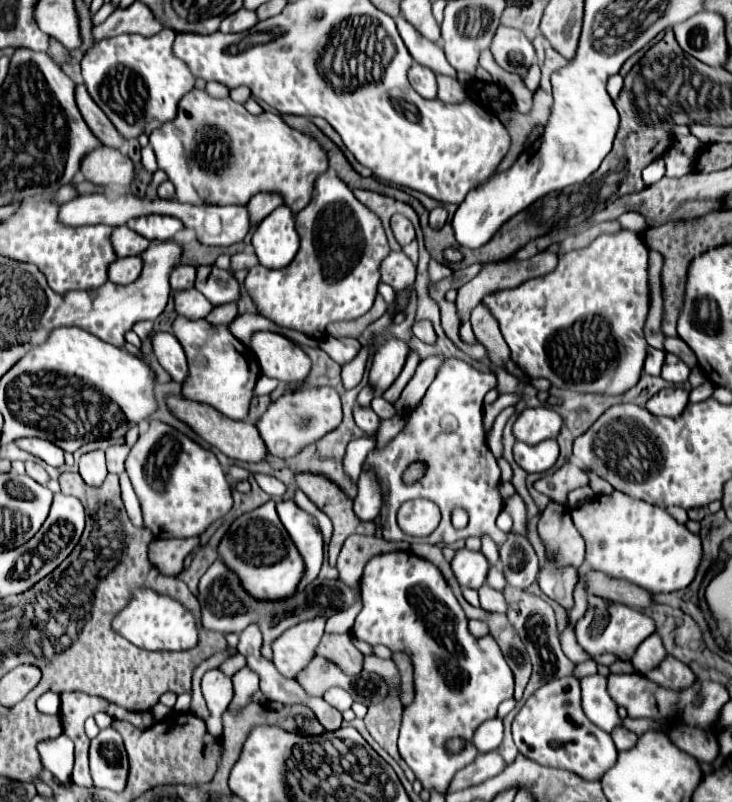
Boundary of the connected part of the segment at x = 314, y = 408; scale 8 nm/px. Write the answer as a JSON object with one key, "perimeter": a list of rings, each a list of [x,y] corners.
{"perimeter":[[[321,386],[321,388],[307,388],[297,390],[293,394],[285,394],[279,400],[271,402],[263,418],[255,424],[259,434],[265,436],[265,446],[271,454],[289,458],[305,446],[305,442],[315,442],[315,438],[325,436],[327,432],[335,430],[341,422],[341,400],[339,394],[333,392],[333,388]]]}

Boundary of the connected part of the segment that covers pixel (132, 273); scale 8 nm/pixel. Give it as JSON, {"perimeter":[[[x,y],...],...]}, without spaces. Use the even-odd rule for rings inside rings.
{"perimeter":[[[125,256],[117,258],[107,266],[107,276],[111,282],[117,284],[129,284],[133,278],[137,278],[137,272],[141,272],[141,260],[139,256]]]}

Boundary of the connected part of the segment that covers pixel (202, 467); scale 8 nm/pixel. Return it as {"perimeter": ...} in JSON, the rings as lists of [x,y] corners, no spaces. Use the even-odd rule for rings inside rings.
{"perimeter":[[[159,420],[149,422],[149,428],[139,434],[125,468],[141,504],[145,528],[149,528],[155,538],[199,536],[233,506],[231,488],[215,454]]]}

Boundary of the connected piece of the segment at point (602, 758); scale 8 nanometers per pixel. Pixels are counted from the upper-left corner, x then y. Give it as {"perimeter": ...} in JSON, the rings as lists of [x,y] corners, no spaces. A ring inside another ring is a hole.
{"perimeter":[[[565,676],[537,688],[513,718],[511,732],[515,746],[529,760],[541,766],[569,770],[585,780],[601,780],[617,760],[611,736],[585,718],[581,710],[581,686],[573,676]]]}

